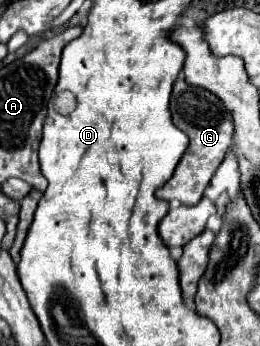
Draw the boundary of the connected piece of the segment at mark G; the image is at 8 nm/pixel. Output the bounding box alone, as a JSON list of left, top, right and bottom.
[157,76,235,206]

